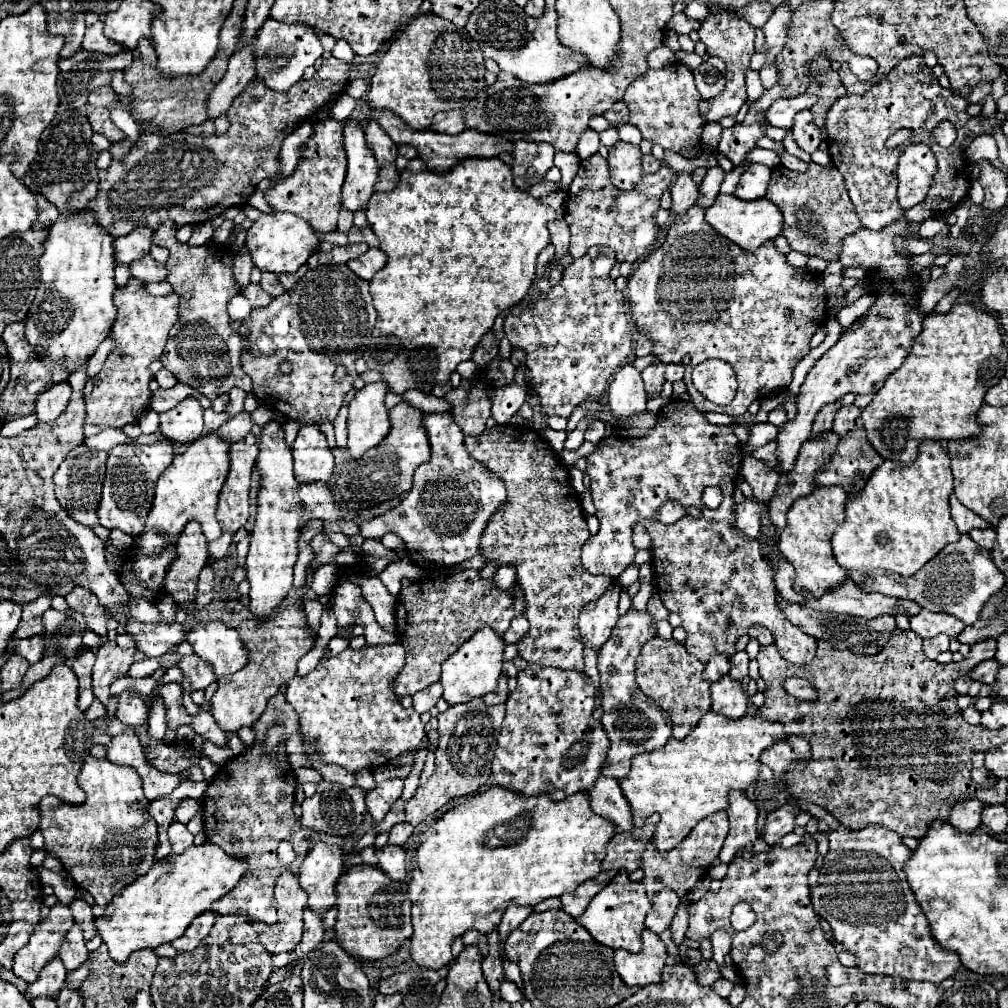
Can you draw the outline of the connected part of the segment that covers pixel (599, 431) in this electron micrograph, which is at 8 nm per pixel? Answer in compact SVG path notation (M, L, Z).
M592 420L588 424L588 430L586 430L586 442L592 442L592 444L598 444L602 438L605 437L606 424L602 420Z

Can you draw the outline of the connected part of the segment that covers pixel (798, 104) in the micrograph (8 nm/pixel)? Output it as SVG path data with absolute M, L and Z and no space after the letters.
M798 94L794 98L782 98L776 100L768 110L766 110L766 120L770 126L778 126L778 128L792 128L794 116L806 108L810 108L816 102L816 96L812 94Z

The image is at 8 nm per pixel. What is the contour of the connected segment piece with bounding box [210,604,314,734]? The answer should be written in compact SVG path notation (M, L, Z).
M294 604L280 608L280 614L264 624L256 620L244 620L238 628L238 634L242 636L248 654L252 654L252 662L248 662L244 670L238 670L228 678L220 678L218 692L210 700L210 714L224 734L236 734L240 728L252 726L278 688L296 674L298 660L314 646L314 638L308 632L304 614Z

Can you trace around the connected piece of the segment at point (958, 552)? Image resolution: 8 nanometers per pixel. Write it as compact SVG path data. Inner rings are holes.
M962 534L962 538L956 544L948 544L920 574L914 574L912 578L900 578L898 574L888 574L886 570L872 570L864 574L864 580L858 584L860 590L864 592L880 592L884 596L894 596L894 598L908 598L922 608L930 612L946 612L956 618L960 618L966 624L976 622L984 602L996 590L1004 586L1004 574L996 568L996 564L990 558L990 552L980 548L968 534Z

